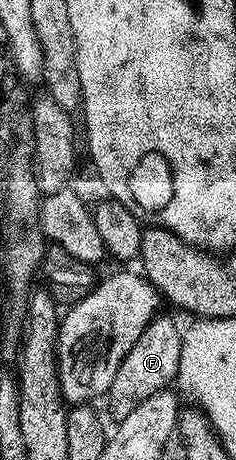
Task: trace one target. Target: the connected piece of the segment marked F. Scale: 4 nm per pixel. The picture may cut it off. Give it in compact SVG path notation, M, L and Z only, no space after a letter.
M158 315L135 339L135 347L127 351L123 363L119 363L119 371L115 371L115 379L111 379L111 387L107 394L109 413L114 422L120 423L143 403L143 399L151 399L159 391L170 388L176 382L179 371L179 355L181 354L182 330L169 317Z

